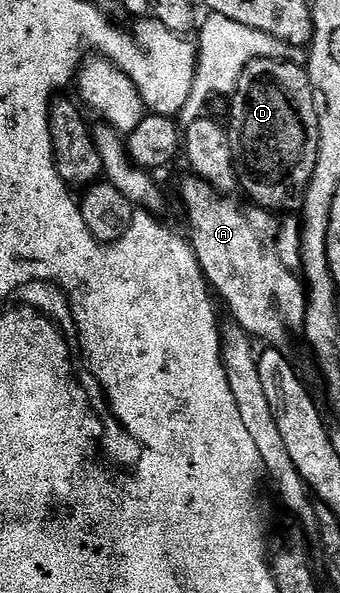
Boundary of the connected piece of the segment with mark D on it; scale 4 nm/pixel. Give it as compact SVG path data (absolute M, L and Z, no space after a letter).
M262 57L260 60L252 61L246 66L238 78L236 91L230 96L230 115L232 124L227 125L228 137L232 143L232 153L236 159L236 175L239 187L253 201L253 205L269 210L276 208L288 208L284 210L296 210L304 203L304 195L310 186L310 178L314 174L314 162L318 162L318 110L314 106L314 90L310 86L307 67L303 63L296 63L292 60L275 60L270 57Z

